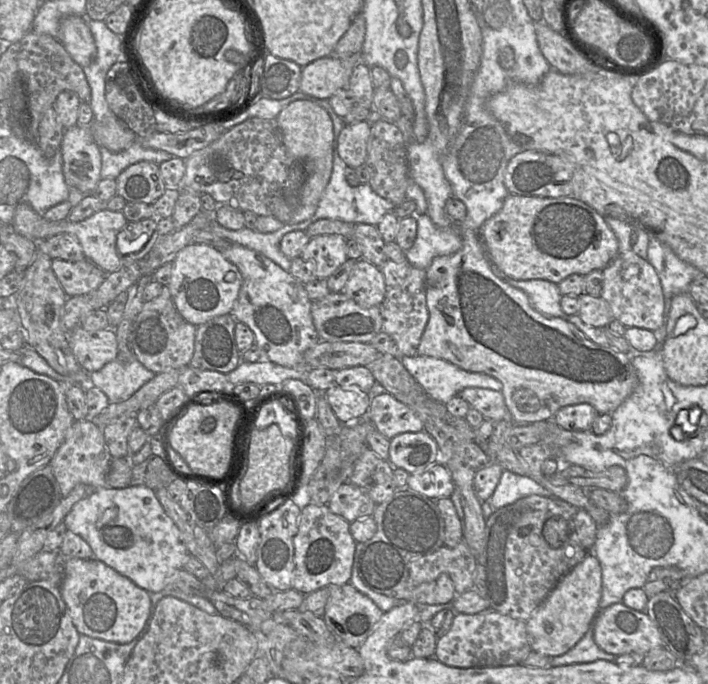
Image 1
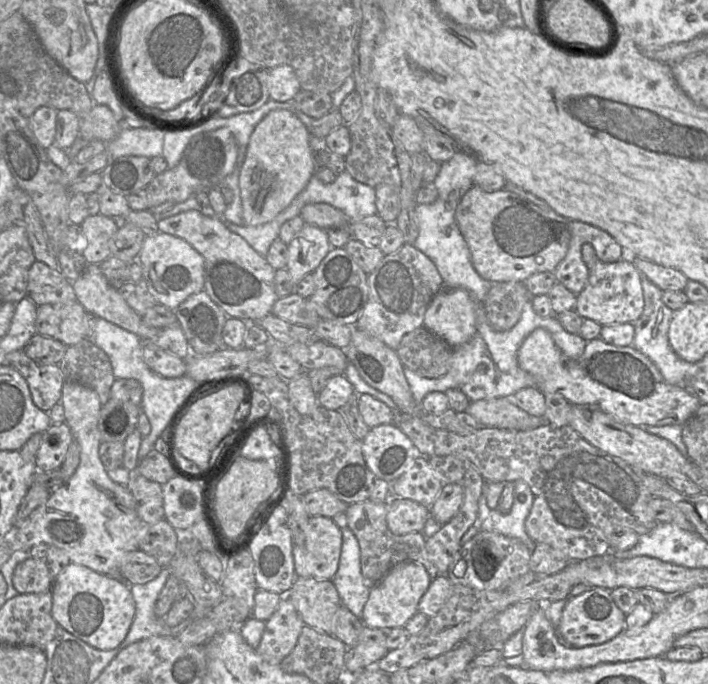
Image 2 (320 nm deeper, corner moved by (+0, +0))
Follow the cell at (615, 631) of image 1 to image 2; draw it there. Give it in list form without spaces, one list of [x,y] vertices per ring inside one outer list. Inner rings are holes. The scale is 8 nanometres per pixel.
[[[591,587],[566,603],[557,633],[570,647],[598,645],[611,640],[625,630],[625,617],[626,615],[615,604],[611,590],[603,587]]]

